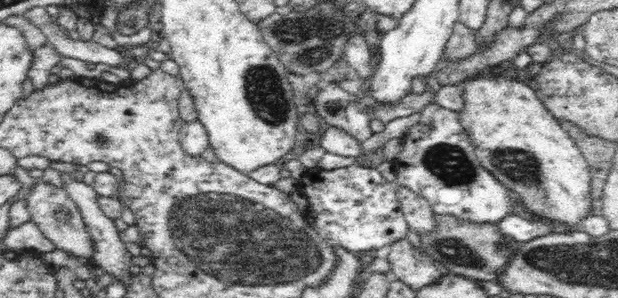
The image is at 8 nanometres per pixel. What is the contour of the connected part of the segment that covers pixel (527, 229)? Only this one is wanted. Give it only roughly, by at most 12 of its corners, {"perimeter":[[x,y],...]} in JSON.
{"perimeter":[[513,214],[495,225],[502,236],[522,244],[548,235],[556,224]]}

